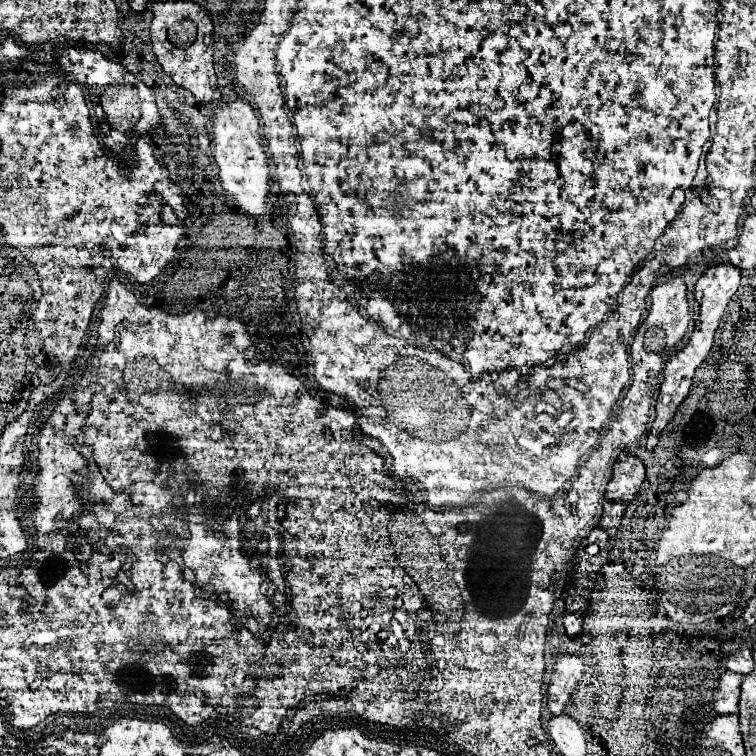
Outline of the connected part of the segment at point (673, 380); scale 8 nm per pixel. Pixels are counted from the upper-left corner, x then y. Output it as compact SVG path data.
M718 264L718 266L710 266L702 278L696 282L696 288L694 288L694 300L696 300L696 322L694 322L694 332L690 336L690 340L686 342L686 346L682 350L678 350L668 362L666 362L666 368L664 368L664 382L660 386L660 392L658 392L658 400L656 400L656 420L652 422L652 428L650 428L650 436L654 436L654 440L658 442L658 436L660 432L664 430L664 426L672 420L672 416L666 414L666 410L672 410L672 414L678 410L678 406L684 402L684 398L688 396L690 392L690 384L692 384L692 378L698 370L698 366L704 362L704 358L708 356L712 344L714 344L714 334L718 330L718 324L720 324L720 318L726 310L726 304L730 302L730 298L736 294L738 286L740 286L740 280L742 280L742 270L740 268L734 268L732 264Z

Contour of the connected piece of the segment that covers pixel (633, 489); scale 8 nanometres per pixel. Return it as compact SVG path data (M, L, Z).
M620 454L614 464L614 476L608 482L606 498L616 498L618 502L628 504L640 490L644 482L644 464L634 454Z

